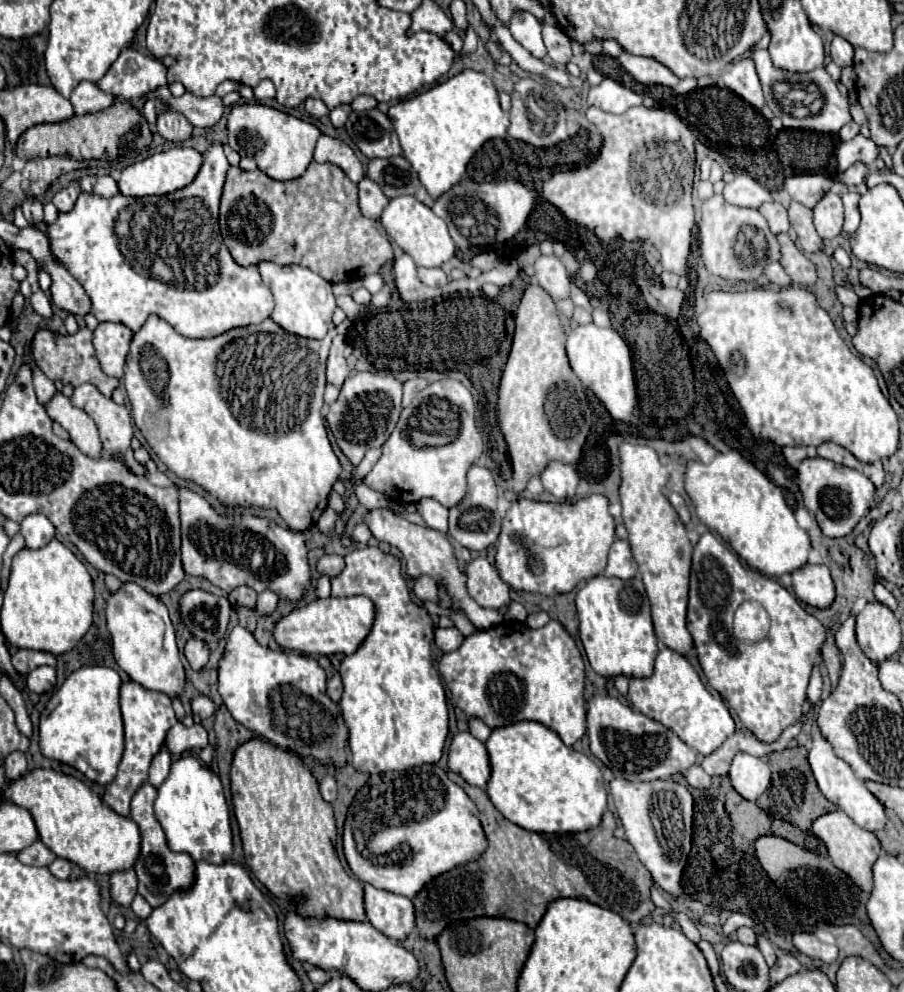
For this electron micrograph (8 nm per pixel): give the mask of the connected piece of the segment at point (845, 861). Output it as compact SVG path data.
M836 809L832 813L826 813L822 817L818 817L812 825L812 833L824 841L828 855L832 859L832 863L844 871L862 891L870 893L872 891L872 865L876 863L876 859L882 853L880 841L872 831L866 831L862 827L858 827L844 811Z

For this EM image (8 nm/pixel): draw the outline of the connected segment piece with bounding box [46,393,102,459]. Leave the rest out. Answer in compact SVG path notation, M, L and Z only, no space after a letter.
M56 393L52 401L46 405L46 413L52 421L60 423L68 431L70 441L84 455L90 455L92 459L98 459L98 455L102 455L102 441L96 423L82 409L74 407L68 397Z

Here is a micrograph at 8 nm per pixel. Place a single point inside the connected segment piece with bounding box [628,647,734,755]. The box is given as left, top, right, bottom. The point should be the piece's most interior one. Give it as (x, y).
(674, 696)

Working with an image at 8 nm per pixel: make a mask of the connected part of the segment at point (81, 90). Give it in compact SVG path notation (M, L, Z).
M82 81L74 89L70 103L72 103L76 115L88 115L88 113L98 113L98 111L108 109L114 103L114 99L116 99L114 95L104 93L96 83Z

